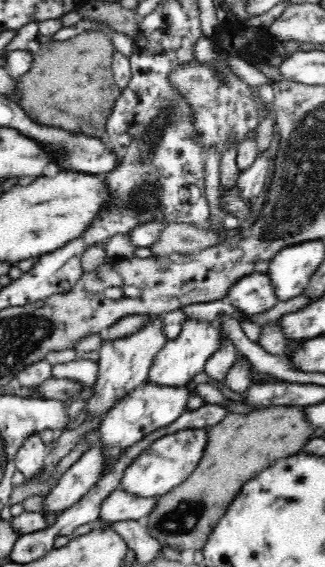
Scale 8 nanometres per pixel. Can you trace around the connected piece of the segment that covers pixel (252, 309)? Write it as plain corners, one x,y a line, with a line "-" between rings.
255,271
236,281
227,292
227,298
249,317
268,312
279,301
269,275

